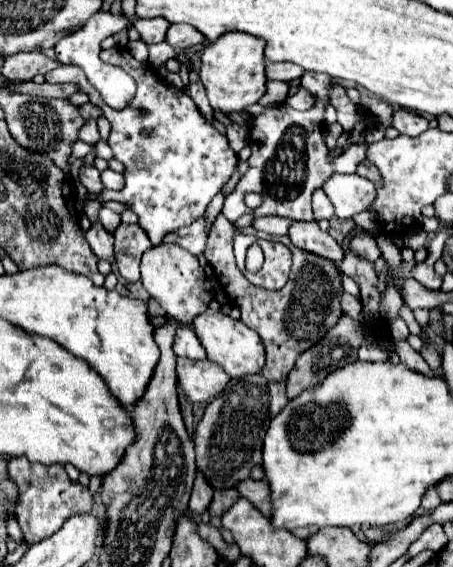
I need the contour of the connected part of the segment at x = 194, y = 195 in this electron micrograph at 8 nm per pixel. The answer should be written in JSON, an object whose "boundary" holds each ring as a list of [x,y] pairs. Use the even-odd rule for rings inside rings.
{"boundary":[[[126,47],[104,49],[100,59],[120,65],[138,83],[136,97],[124,111],[114,111],[104,105],[100,93],[94,91],[84,71],[76,65],[62,65],[44,75],[48,83],[76,83],[78,89],[90,97],[90,103],[96,105],[112,125],[108,145],[112,147],[114,157],[124,165],[126,185],[122,189],[104,189],[98,195],[87,193],[86,198],[78,200],[77,204],[85,206],[89,200],[124,203],[138,215],[138,225],[148,233],[152,245],[158,245],[166,233],[194,223],[194,219],[206,211],[212,197],[234,173],[238,157],[228,145],[228,139],[202,119],[188,93],[160,79],[160,73],[152,65],[138,63]]]}

